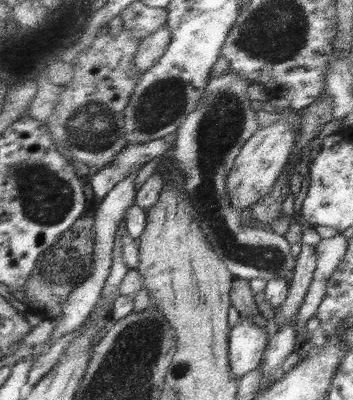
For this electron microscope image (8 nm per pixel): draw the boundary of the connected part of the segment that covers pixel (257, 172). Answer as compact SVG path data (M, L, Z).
M277 121L268 127L260 127L246 140L235 157L233 167L228 170L225 181L228 198L232 198L232 204L238 210L251 208L269 195L270 189L278 181L287 161L290 160L289 155L296 143L294 135L291 125L285 121Z

